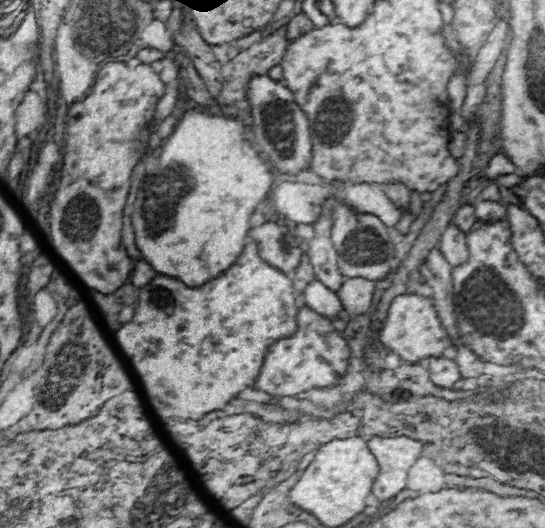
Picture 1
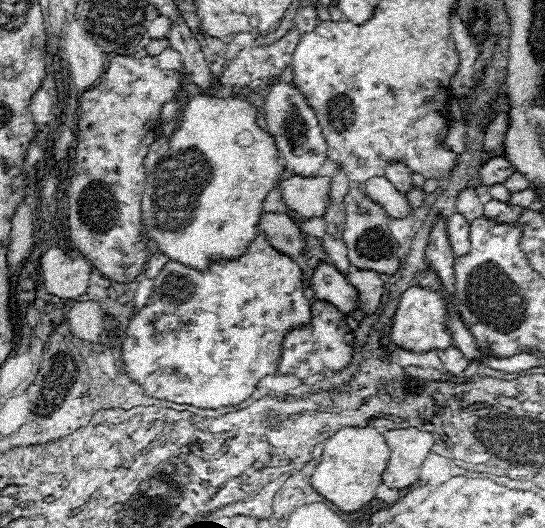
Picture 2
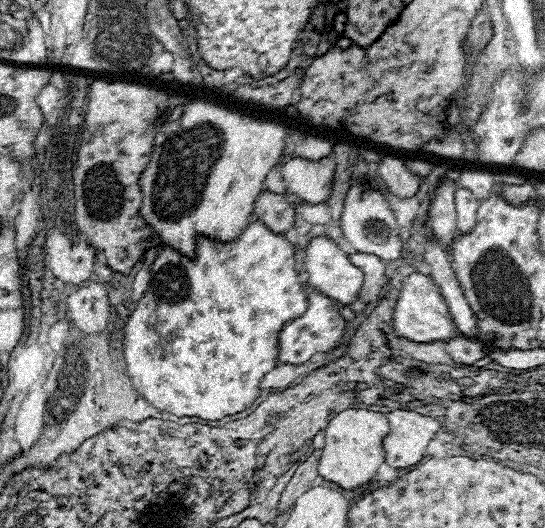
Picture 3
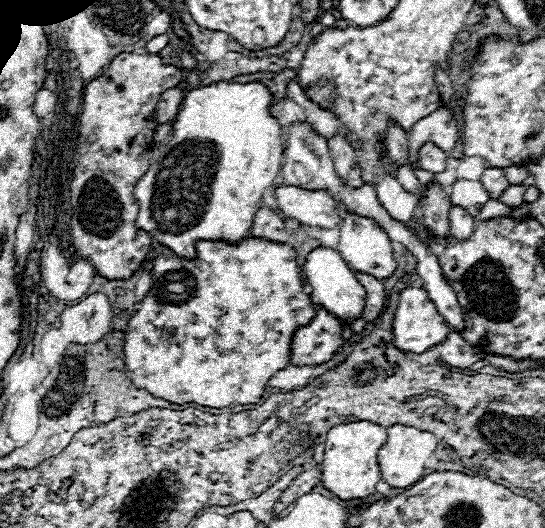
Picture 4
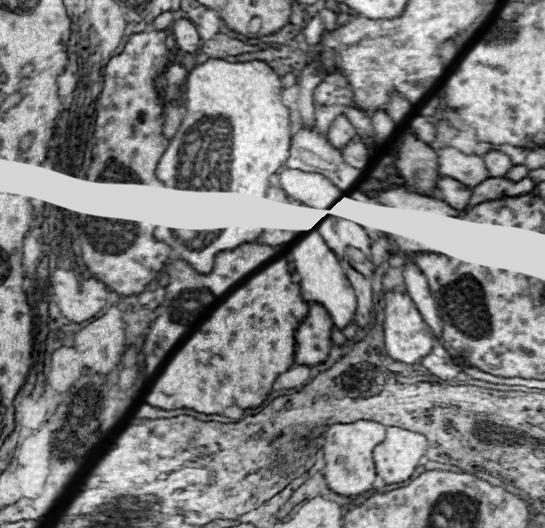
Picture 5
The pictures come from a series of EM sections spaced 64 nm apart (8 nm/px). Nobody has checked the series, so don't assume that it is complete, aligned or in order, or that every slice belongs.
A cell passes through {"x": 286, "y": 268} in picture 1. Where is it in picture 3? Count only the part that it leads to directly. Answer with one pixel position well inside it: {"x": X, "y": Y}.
{"x": 274, "y": 209}

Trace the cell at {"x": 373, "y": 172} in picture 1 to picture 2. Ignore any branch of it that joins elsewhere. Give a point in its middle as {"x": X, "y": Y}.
{"x": 381, "y": 88}

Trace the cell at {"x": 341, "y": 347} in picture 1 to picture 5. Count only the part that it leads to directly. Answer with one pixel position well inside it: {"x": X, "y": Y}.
{"x": 314, "y": 342}

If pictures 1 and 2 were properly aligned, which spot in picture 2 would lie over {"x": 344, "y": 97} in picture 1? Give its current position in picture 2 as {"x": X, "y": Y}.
{"x": 350, "y": 92}

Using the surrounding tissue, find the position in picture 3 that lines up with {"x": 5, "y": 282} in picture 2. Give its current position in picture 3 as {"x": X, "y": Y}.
{"x": 10, "y": 265}

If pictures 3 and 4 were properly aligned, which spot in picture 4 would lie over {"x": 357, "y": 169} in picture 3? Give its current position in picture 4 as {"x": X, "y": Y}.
{"x": 352, "y": 191}

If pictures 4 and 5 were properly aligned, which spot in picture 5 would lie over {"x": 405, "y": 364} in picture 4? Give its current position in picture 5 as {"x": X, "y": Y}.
{"x": 397, "y": 373}

